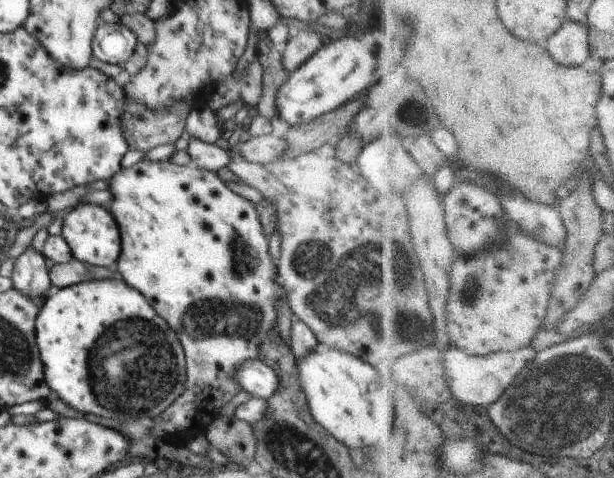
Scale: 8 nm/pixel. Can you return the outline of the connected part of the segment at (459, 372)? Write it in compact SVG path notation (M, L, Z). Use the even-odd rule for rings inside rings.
M458 346L446 352L446 373L456 399L478 409L487 410L514 384L515 379L538 357L536 347L528 346L515 352L496 352L487 356L471 356Z

